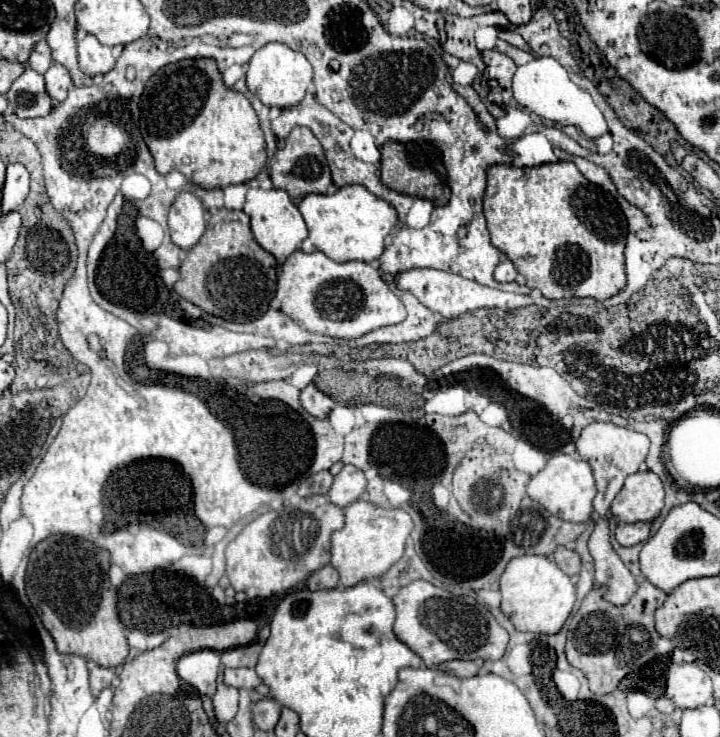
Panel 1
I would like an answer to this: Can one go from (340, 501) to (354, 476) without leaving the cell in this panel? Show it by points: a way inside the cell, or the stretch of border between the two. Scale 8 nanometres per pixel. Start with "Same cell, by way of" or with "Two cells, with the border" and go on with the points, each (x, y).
Same cell, by way of (348, 497)

